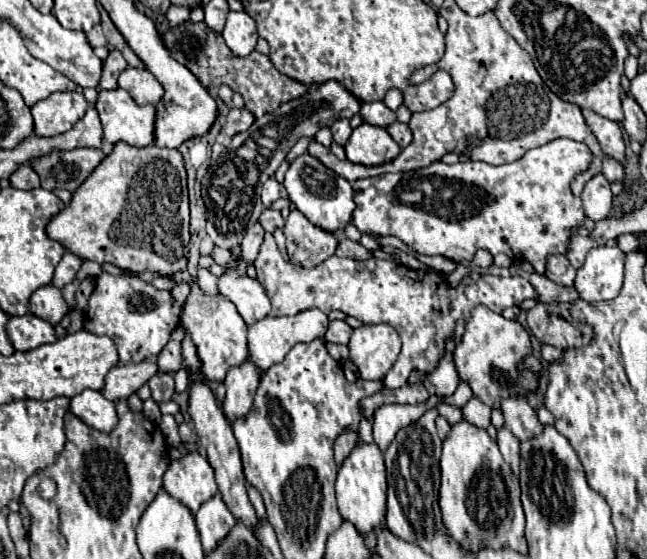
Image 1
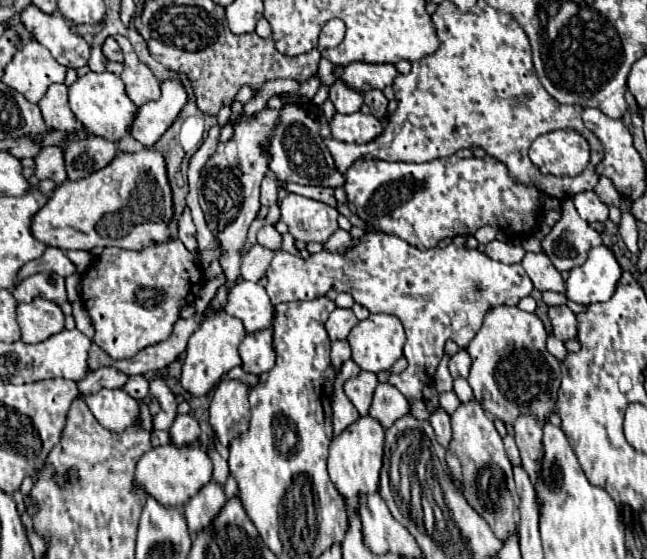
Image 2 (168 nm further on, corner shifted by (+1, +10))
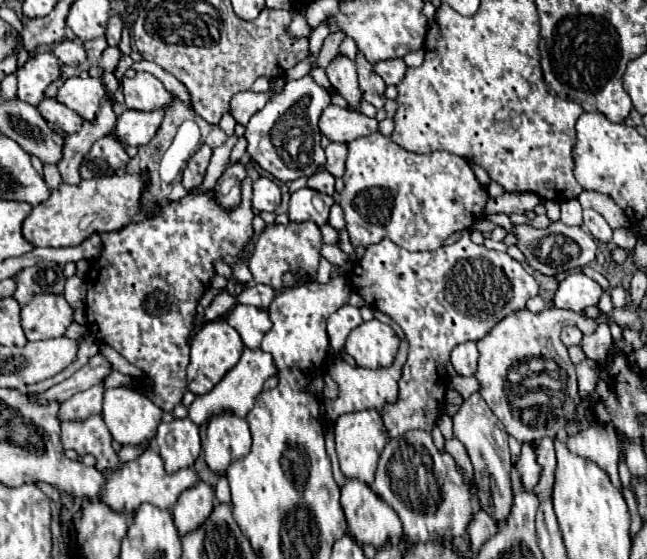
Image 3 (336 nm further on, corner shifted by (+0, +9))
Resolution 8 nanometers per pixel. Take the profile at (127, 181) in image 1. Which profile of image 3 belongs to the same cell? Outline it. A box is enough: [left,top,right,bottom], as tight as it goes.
[22,170,150,248]

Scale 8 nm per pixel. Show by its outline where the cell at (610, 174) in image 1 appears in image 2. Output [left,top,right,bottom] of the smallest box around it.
[593,177,621,207]

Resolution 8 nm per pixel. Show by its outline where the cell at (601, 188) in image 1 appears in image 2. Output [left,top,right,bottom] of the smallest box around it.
[573,191,607,223]

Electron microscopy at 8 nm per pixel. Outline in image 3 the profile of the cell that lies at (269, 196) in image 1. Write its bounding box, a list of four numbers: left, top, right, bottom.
[252,178,280,212]

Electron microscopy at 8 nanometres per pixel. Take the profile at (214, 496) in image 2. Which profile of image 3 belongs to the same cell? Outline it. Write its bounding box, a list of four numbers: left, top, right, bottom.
[172,482,216,536]

